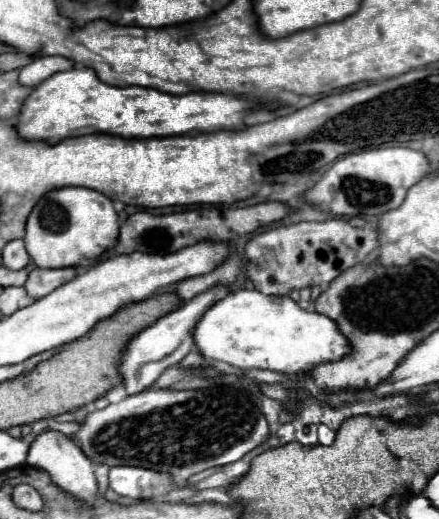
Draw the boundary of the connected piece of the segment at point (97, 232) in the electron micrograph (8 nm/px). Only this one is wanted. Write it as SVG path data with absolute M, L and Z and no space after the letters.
M58 188L46 192L26 222L26 248L38 268L92 266L118 240L118 214L112 200L90 188Z

